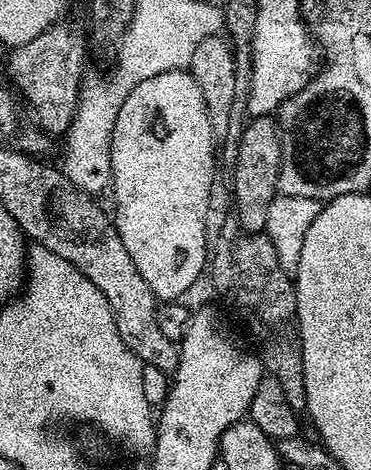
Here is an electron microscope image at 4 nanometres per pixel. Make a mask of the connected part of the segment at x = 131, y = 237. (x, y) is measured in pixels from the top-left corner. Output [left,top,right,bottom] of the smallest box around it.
[111,70,215,301]

